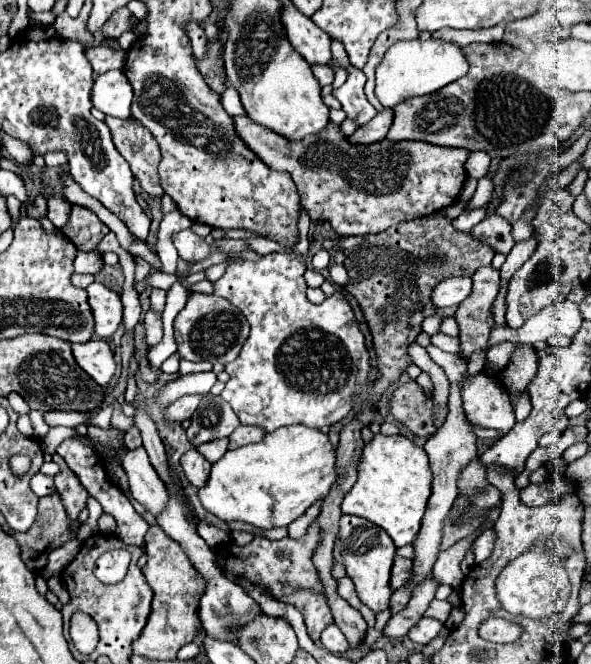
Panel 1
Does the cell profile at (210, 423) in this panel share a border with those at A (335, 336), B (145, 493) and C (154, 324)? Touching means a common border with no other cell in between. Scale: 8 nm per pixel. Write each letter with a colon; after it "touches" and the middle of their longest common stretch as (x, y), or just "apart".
A: touches (231, 408)
B: apart
C: apart

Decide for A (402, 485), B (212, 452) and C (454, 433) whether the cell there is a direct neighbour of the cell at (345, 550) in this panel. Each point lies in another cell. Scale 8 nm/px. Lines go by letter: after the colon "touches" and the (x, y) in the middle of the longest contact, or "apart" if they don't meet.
A: touches (375, 524)
B: apart
C: touches (390, 599)

